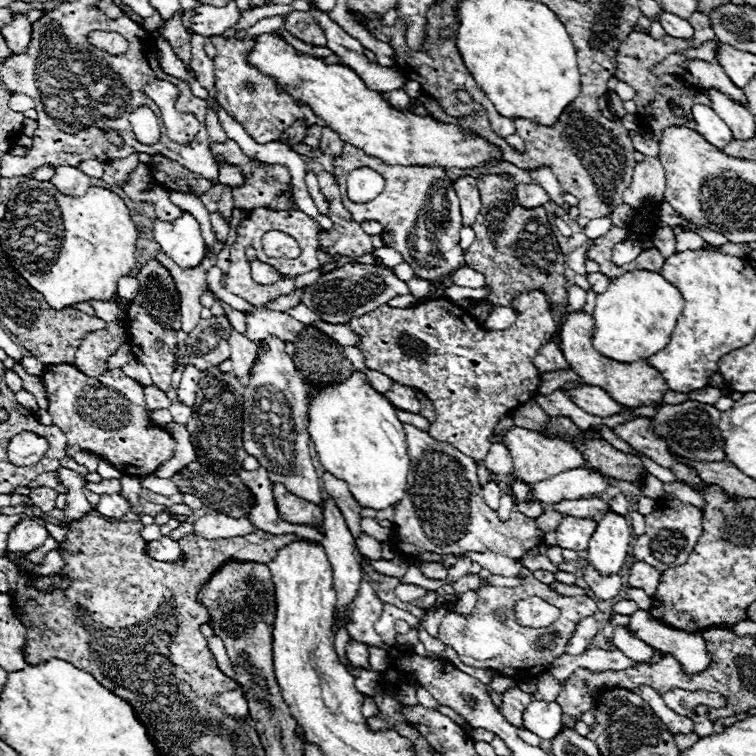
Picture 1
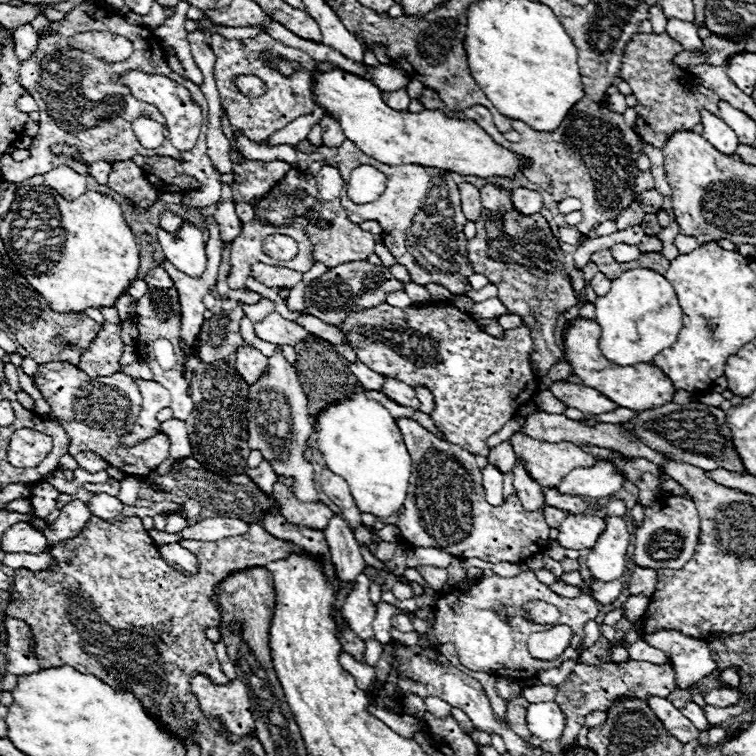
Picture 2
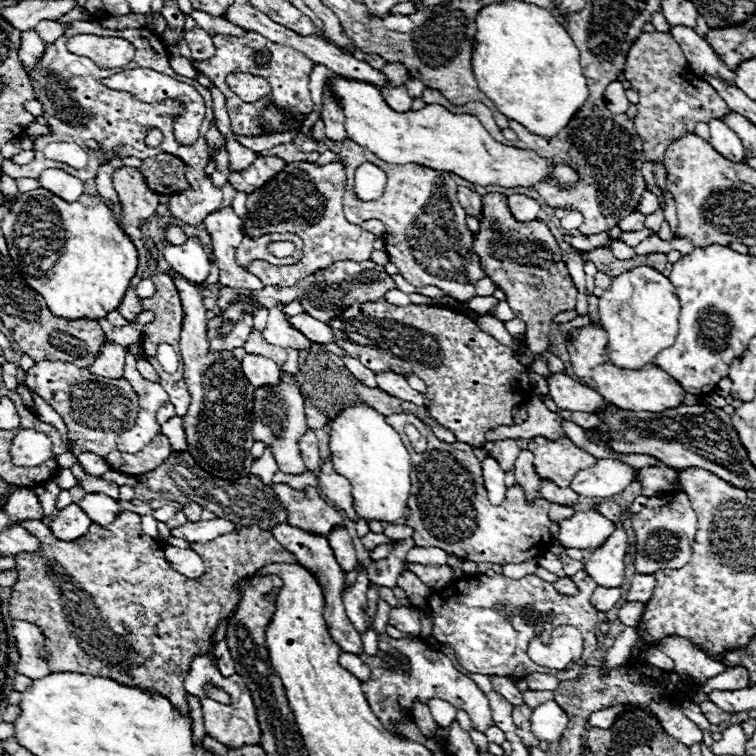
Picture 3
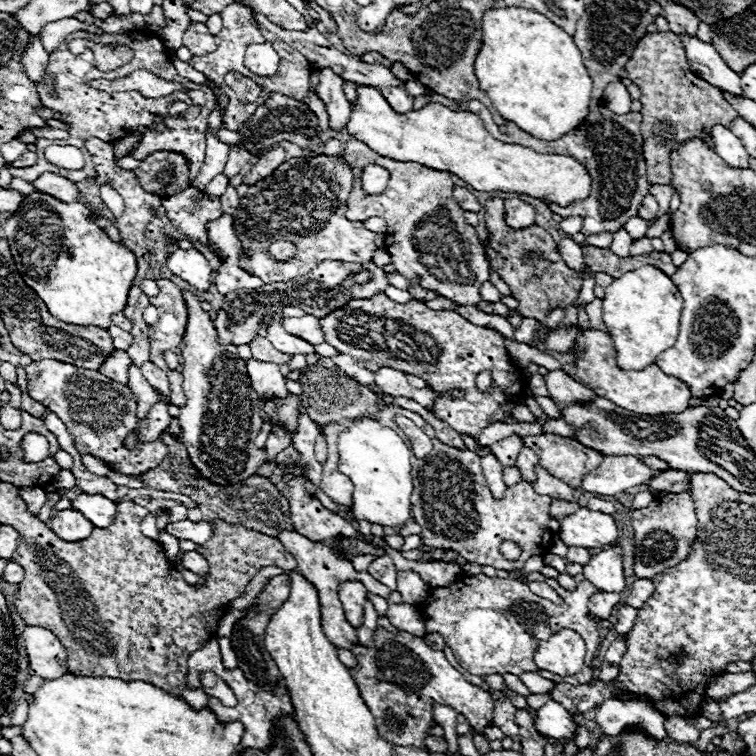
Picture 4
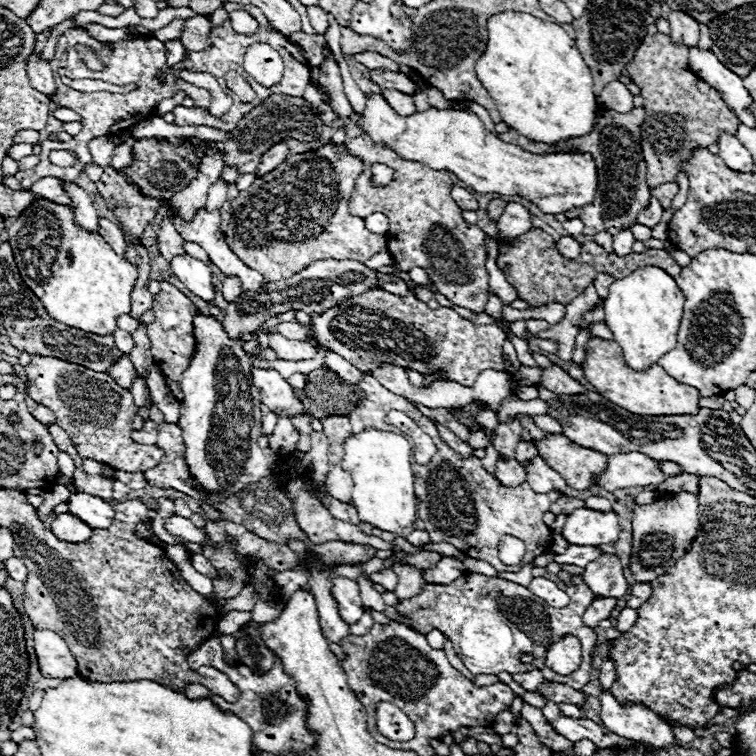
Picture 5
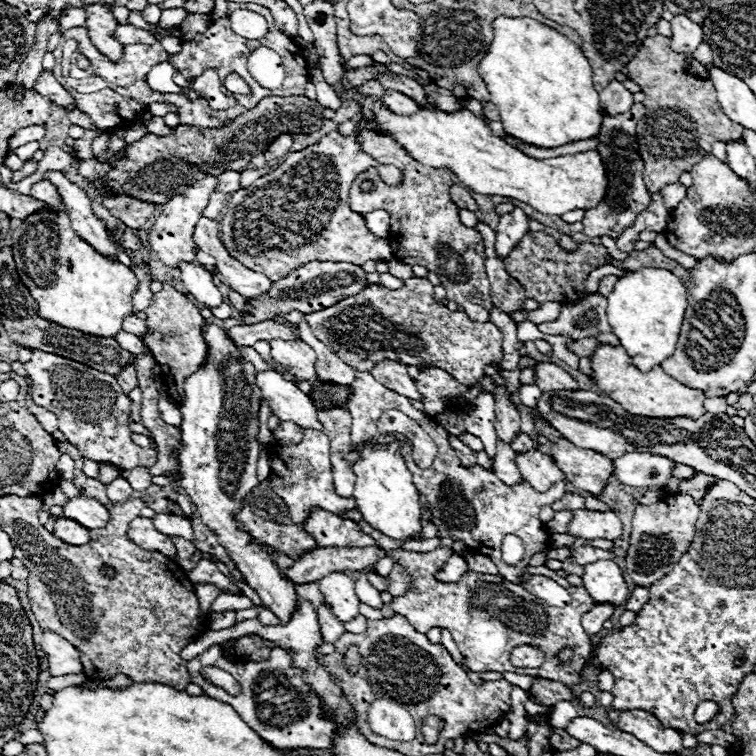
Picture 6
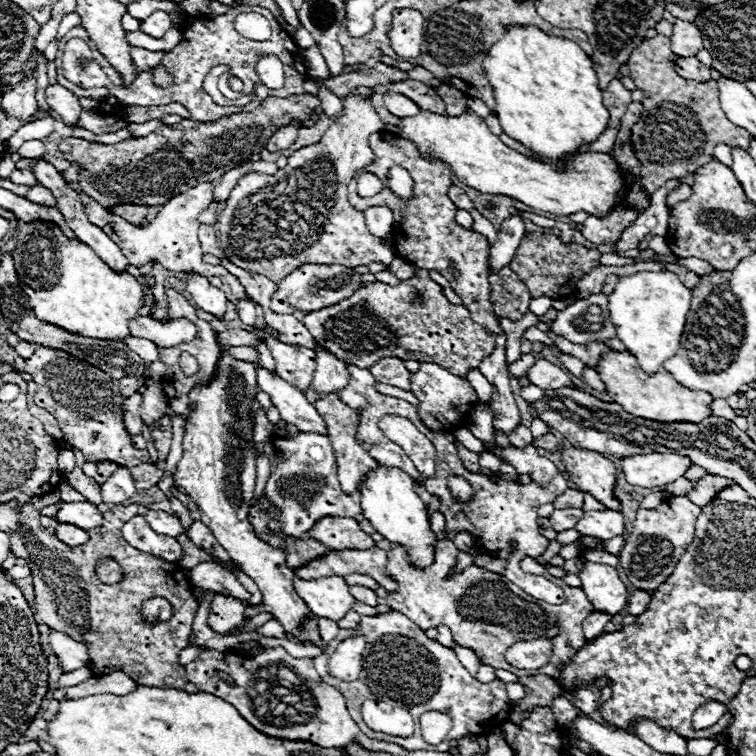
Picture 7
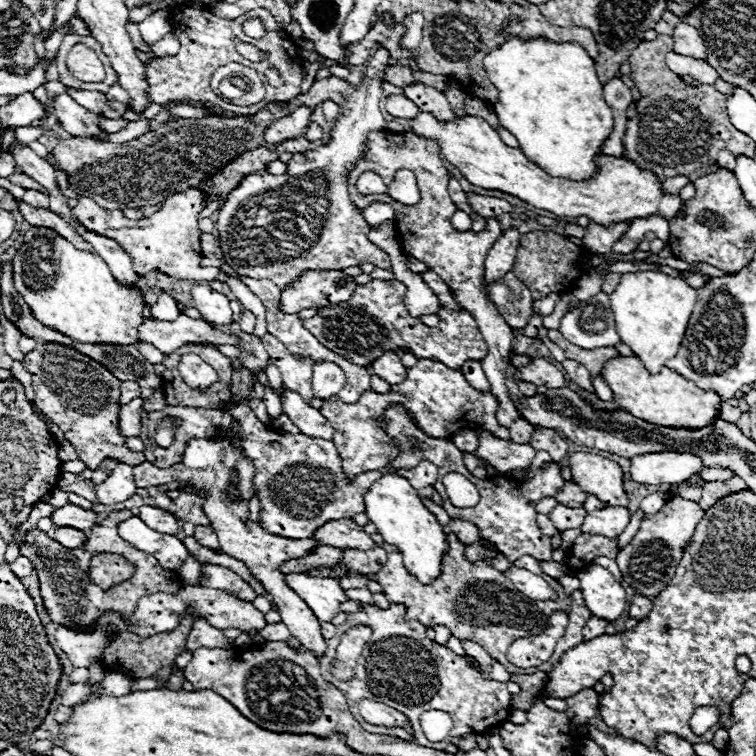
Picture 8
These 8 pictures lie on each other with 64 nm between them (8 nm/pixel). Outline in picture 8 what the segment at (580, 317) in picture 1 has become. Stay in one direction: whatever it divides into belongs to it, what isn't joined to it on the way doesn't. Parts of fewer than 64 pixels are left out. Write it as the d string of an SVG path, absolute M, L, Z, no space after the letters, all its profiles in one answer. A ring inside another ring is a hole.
M616 356L602 368L602 378L608 382L616 402L626 412L654 422L658 426L688 426L698 428L714 422L718 418L720 398L710 390L702 390L692 382L684 380L680 374L662 368L658 374L650 374L642 368L642 362L636 356Z

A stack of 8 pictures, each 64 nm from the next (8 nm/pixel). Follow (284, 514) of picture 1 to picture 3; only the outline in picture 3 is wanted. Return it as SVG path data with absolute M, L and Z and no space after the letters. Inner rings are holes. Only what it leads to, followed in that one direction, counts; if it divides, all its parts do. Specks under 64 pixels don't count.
M274 484L278 500L286 506L288 522L312 534L328 534L334 524L344 524L342 516L324 502L312 486L304 490L292 490L286 484Z

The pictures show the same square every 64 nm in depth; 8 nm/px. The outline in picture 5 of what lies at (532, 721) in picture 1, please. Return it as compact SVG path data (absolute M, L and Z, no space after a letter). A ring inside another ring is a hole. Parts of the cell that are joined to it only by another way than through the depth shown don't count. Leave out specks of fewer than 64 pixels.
M548 702L544 708L542 708L542 714L546 718L546 722L560 734L564 736L566 740L570 742L578 742L582 738L590 738L598 748L606 748L606 746L618 746L618 748L626 748L630 746L630 740L628 738L618 738L616 734L608 734L604 732L598 724L594 724L592 720L574 720L574 718L568 718L560 712L560 706L554 704L554 702Z

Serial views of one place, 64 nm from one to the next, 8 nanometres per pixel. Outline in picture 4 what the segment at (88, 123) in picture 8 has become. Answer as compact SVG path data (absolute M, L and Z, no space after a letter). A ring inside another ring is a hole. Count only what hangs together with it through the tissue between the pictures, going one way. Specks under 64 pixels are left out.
M30 36L30 42L26 44L26 50L22 54L22 64L26 74L30 74L32 82L38 82L42 78L42 74L46 72L46 62L48 62L48 52L44 50L40 38Z

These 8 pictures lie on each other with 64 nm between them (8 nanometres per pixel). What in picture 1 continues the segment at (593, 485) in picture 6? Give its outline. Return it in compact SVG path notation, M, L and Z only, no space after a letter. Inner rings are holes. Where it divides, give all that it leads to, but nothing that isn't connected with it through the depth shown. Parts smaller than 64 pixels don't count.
M510 426L504 434L504 446L508 448L514 468L512 468L512 476L520 478L528 484L534 482L542 482L546 478L552 478L554 474L560 474L564 470L572 470L578 466L584 466L584 458L582 454L578 454L578 450L574 450L574 446L570 446L564 440L558 438L544 438L542 434L528 430L528 428L520 428L520 426Z

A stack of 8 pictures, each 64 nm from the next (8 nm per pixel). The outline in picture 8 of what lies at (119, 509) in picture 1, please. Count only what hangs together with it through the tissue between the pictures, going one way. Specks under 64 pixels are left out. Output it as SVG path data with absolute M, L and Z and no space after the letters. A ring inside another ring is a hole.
M66 504L58 510L54 510L50 520L56 526L70 526L70 528L76 528L76 530L90 530L92 526L96 526L94 510L84 510L76 504Z

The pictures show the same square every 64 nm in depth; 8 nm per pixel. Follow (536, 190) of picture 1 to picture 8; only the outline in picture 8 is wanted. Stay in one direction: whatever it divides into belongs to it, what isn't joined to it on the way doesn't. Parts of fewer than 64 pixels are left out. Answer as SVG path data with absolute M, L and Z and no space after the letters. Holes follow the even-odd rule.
M514 226L506 228L502 236L494 242L486 258L486 282L488 284L502 278L502 274L506 274L508 270L512 270L518 244L520 244L520 232Z

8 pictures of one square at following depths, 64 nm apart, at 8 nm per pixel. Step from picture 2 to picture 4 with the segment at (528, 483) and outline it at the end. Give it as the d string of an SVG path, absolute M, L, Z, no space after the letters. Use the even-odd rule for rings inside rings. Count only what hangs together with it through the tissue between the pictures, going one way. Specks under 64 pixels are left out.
M522 448L518 458L516 458L516 468L520 470L520 476L524 482L534 482L536 480L536 472L534 472L534 466L538 464L538 458L536 458L536 452L530 450L530 448Z

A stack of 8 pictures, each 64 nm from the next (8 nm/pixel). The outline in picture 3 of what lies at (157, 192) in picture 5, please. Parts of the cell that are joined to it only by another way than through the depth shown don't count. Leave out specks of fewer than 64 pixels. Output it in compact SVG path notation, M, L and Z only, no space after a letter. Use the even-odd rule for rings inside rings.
M158 154L158 156L146 158L140 170L150 190L158 194L174 194L190 186L184 176L186 164L180 158L174 158L172 154Z

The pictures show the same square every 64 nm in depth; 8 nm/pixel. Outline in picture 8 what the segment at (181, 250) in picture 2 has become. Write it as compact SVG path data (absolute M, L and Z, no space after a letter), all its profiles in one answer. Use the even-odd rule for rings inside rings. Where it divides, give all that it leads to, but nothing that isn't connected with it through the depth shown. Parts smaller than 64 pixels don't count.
M196 284L192 286L192 298L196 302L196 308L204 316L208 324L230 324L232 322L232 310L230 310L230 300L212 290L206 284Z

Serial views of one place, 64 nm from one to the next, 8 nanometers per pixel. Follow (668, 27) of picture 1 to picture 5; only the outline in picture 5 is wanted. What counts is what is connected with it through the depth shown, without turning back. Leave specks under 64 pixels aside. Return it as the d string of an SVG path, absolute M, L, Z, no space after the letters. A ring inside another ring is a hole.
M690 46L688 52L690 52L690 70L694 70L694 74L698 74L698 78L702 78L704 82L710 82L710 86L714 86L722 94L722 98L726 98L726 104L734 110L734 114L738 114L740 122L744 122L746 126L754 126L752 114L746 112L746 108L754 100L744 88L742 78L732 70L728 70L712 50Z

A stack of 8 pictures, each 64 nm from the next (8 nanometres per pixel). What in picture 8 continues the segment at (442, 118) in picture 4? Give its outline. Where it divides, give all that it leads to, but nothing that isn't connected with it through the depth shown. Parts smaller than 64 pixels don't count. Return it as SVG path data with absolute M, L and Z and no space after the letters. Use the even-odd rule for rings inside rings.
M420 112L410 120L410 130L416 136L434 140L440 146L440 152L446 160L460 170L460 174L474 186L486 190L500 190L512 194L536 208L550 210L558 216L586 216L598 224L644 218L646 214L662 214L668 220L676 216L682 206L678 194L664 196L662 182L656 180L652 172L642 172L634 162L614 156L596 156L598 172L586 180L558 178L544 172L540 166L530 162L522 150L506 146L498 132L490 128L480 116L462 116L450 122L440 122L430 112Z

